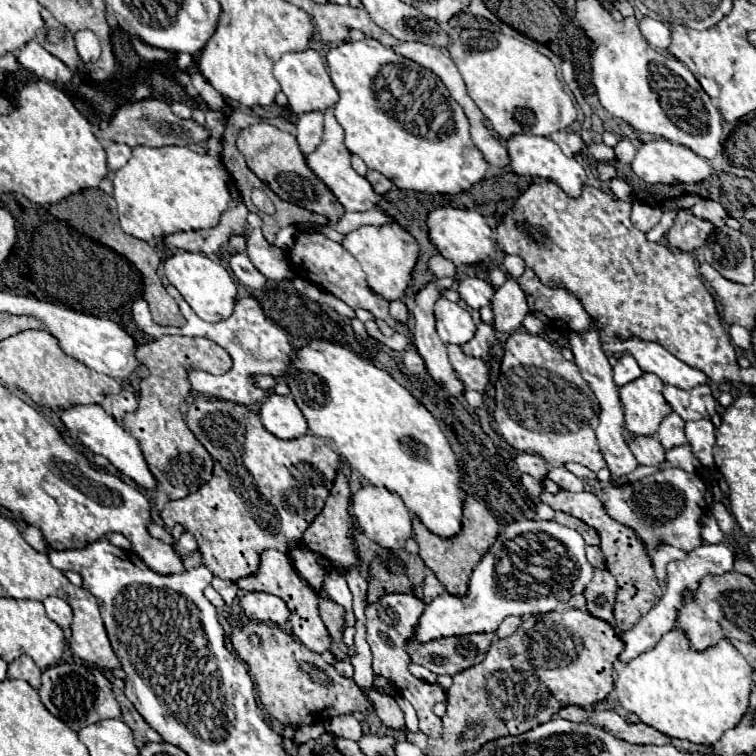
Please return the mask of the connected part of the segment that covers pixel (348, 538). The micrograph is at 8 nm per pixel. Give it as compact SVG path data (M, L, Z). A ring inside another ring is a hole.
M338 471L338 477L334 481L334 487L330 491L330 497L328 497L324 509L312 521L312 525L304 531L304 537L302 537L304 545L308 545L312 551L320 553L322 557L328 557L338 569L350 567L358 559L356 543L354 543L354 537L352 537L352 527L354 525L352 525L352 517L350 517L350 497L352 497L350 483L344 477L344 473Z

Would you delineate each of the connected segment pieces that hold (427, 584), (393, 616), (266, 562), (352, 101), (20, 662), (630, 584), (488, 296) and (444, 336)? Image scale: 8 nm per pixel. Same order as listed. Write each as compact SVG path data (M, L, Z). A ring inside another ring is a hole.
M426 569L426 579L424 579L424 603L430 603L434 597L442 595L444 593L444 587L442 583L436 579L436 575Z
M390 593L380 597L380 601L372 603L366 607L366 641L372 647L372 655L374 655L374 673L388 679L398 693L408 699L412 703L412 707L418 713L418 721L420 721L420 731L426 733L428 737L440 737L442 735L442 721L440 717L434 715L434 705L438 701L446 701L446 689L438 683L426 683L422 679L416 679L408 667L412 663L410 653L406 651L410 639L414 637L416 625L420 621L424 613L424 603L412 595L404 595L404 593Z
M266 549L260 557L260 567L256 573L252 575L246 575L246 577L240 577L236 581L238 589L244 589L244 591L266 591L270 595L276 595L280 597L288 609L290 609L290 619L288 623L292 623L292 633L310 649L310 651L316 651L316 653L326 653L328 651L328 645L330 645L330 637L328 637L328 631L318 615L318 597L316 593L298 577L298 573L294 571L290 559L286 553L280 553L276 549Z
M376 39L348 41L334 47L326 55L328 71L332 71L334 87L340 95L336 103L336 119L344 129L344 143L350 153L364 159L368 169L386 175L398 189L412 189L420 193L442 193L456 195L472 189L486 177L490 163L484 159L480 149L470 137L470 125L464 109L450 97L444 83L426 67L396 55ZM396 63L396 65L386 65ZM444 97L452 111L456 111L456 129L448 137L434 140L419 136L416 123L400 121L398 111L408 113L410 107L420 107L426 101L438 101ZM396 119L396 121L392 121ZM400 125L404 129L400 129Z
M22 655L18 659L14 659L10 665L8 665L8 677L16 677L16 679L24 679L28 681L34 689L40 687L40 669L38 665L32 661L32 657L28 655Z
M558 491L556 495L542 493L540 501L548 503L556 511L564 511L568 515L574 515L574 517L582 519L586 525L590 525L598 531L600 541L602 541L602 553L606 557L606 569L618 581L618 595L616 595L616 605L614 605L616 627L620 631L630 631L656 605L656 601L660 601L660 597L664 595L664 589L662 589L662 585L658 583L658 579L654 575L654 567L652 567L652 559L650 559L646 543L634 533L634 529L614 521L606 513L604 503L592 491L580 491L580 493Z
M466 277L458 283L458 293L472 309L480 309L484 305L490 305L490 301L496 293L496 287L486 279Z
M444 295L436 301L434 315L436 315L438 335L444 343L464 345L476 333L476 327L474 327L470 313L464 307L460 307L458 303L448 301Z

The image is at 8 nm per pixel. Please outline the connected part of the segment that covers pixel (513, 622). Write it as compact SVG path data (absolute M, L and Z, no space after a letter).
M506 617L506 619L502 621L502 625L498 627L496 635L498 635L500 639L506 639L506 637L510 637L510 635L516 631L516 627L518 627L520 623L522 623L522 621L520 621L518 617Z

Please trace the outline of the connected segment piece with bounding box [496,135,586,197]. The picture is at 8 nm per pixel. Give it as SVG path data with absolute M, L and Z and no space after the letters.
M496 135L496 139L508 151L508 165L504 167L504 171L516 173L516 175L530 175L530 177L548 177L550 181L562 185L562 189L568 195L572 195L572 197L580 195L580 191L584 187L584 179L586 179L586 173L584 173L582 165L576 159L566 157L560 151L560 147L550 137L540 137L540 135L512 135L510 139L504 139L504 137Z

